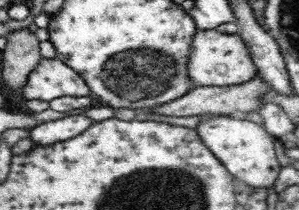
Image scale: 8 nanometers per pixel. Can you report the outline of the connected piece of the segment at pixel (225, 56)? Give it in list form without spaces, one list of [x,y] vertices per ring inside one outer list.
[[[215,28],[198,30],[194,35],[188,53],[188,73],[192,84],[198,87],[224,87],[246,83],[256,76],[258,71],[242,37],[236,34],[224,34]]]

